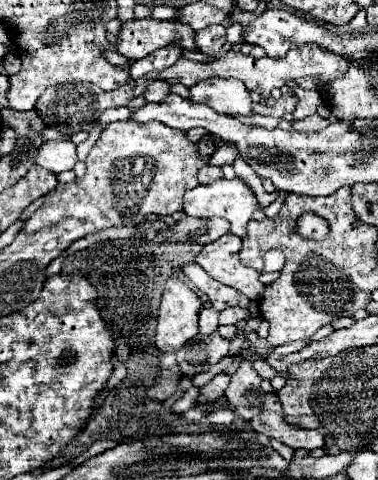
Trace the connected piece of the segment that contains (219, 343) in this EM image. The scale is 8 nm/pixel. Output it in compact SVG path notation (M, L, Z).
M219 333L198 334L189 343L185 343L181 351L177 351L177 363L181 367L181 373L187 377L195 377L197 373L207 371L229 353L229 345L231 341L221 337Z

